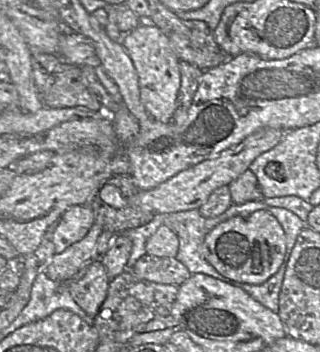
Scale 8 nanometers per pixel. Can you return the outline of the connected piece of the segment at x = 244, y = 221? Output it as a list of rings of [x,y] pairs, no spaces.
[[[267,210],[232,217],[215,226],[202,243],[202,256],[221,275],[238,282],[262,284],[280,268],[286,255],[286,236]]]

